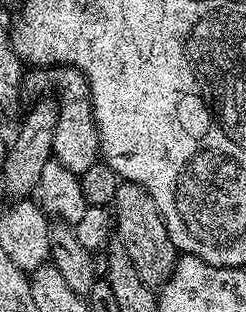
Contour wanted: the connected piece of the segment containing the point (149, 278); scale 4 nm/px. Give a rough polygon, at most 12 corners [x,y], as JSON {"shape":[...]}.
{"shape":[[119,183],[117,239],[153,289],[174,269],[176,249],[152,194]]}

